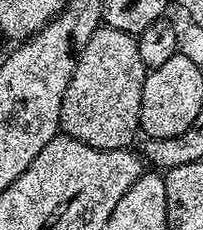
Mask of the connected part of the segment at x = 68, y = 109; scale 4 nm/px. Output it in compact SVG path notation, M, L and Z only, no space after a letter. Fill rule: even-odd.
M98 27L95 33L91 33L87 45L83 45L75 73L71 73L71 81L63 93L60 130L75 141L83 141L83 145L91 145L95 149L132 148L141 125L141 102L146 74L147 68L143 65L143 57L139 57L139 45L134 36L114 27Z

